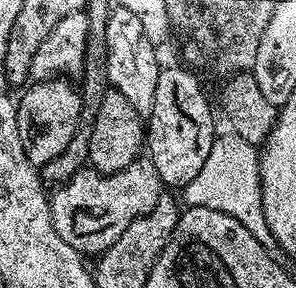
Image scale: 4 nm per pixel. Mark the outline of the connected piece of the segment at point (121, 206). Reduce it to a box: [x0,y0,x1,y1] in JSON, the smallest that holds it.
[50,158,164,254]

